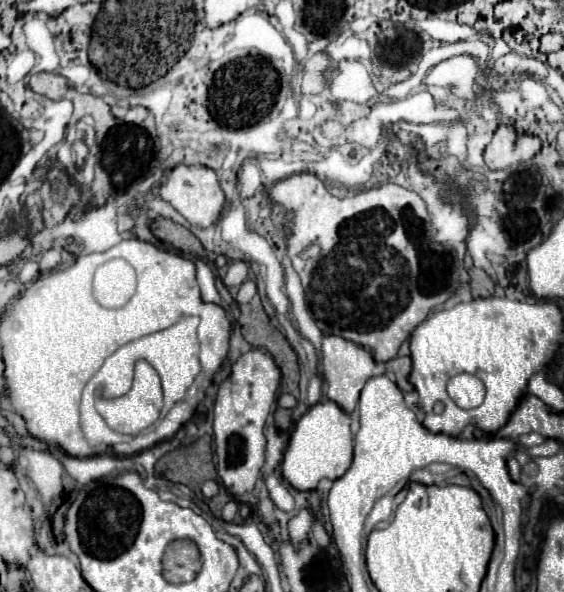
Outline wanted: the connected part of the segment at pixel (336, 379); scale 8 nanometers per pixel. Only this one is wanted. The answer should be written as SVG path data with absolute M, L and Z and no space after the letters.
M323 336L323 372L327 380L327 398L339 404L339 408L351 414L357 406L357 398L365 382L383 374L383 362L375 362L369 348L343 340L341 336Z

